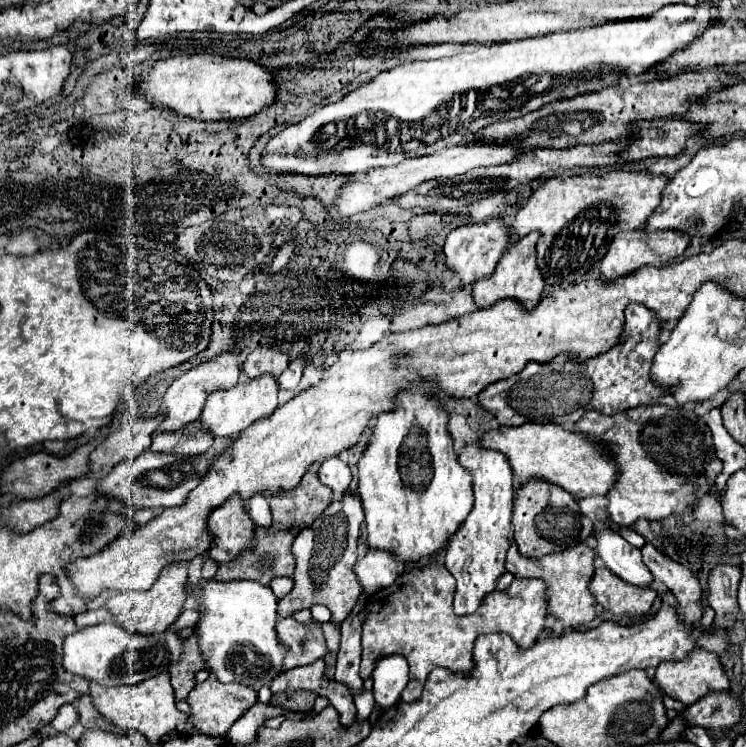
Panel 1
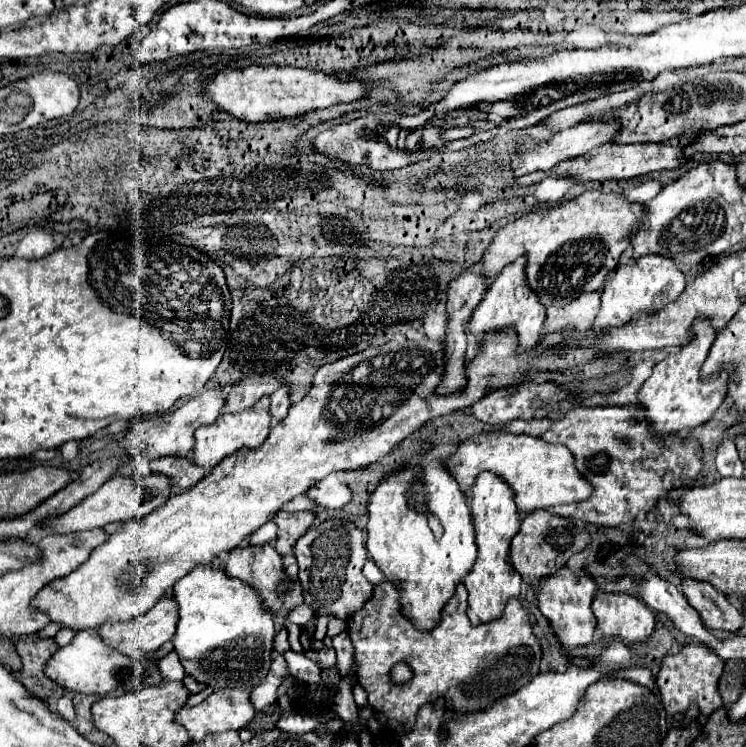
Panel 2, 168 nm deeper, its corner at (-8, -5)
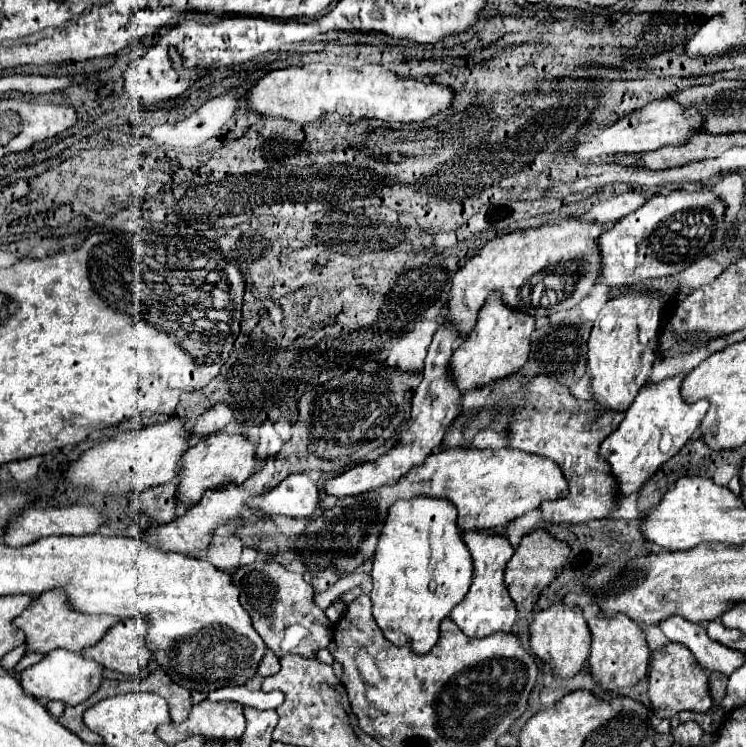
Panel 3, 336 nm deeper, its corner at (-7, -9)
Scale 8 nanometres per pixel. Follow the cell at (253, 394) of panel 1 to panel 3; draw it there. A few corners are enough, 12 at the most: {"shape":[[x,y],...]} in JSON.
{"shape":[[216,431],[182,455],[178,501],[192,507],[256,469],[246,435]]}

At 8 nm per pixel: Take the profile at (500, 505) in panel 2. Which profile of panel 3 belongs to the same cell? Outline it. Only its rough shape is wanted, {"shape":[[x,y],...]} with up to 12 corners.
{"shape":[[464,533],[474,579],[450,617],[468,637],[510,631],[506,535]]}

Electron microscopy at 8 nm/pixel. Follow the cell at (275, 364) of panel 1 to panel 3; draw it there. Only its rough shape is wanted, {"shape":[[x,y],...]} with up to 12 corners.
{"shape":[[220,401],[198,417],[196,437],[224,429],[234,411]]}

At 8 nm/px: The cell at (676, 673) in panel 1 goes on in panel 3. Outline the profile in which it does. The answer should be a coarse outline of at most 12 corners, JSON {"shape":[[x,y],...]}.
{"shape":[[688,647],[652,651],[648,697],[660,719],[706,713],[706,671]]}

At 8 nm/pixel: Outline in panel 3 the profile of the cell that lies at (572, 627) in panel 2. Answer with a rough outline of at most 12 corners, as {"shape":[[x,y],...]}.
{"shape":[[580,607],[538,609],[530,647],[558,677],[584,667],[590,631]]}

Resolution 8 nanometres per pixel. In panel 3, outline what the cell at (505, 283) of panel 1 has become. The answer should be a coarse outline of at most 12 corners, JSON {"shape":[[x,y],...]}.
{"shape":[[492,293],[450,371],[466,393],[516,373],[534,315]]}

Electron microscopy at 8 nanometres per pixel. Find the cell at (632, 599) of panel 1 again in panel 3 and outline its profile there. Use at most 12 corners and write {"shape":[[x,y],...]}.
{"shape":[[594,615],[588,665],[604,691],[646,677],[650,647],[626,615]]}

